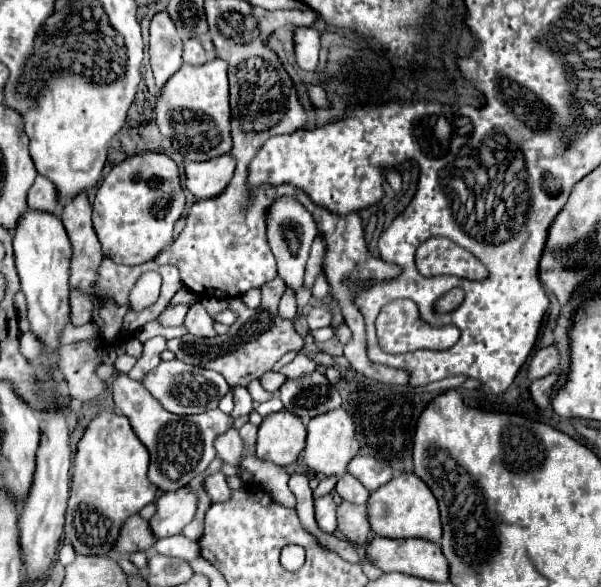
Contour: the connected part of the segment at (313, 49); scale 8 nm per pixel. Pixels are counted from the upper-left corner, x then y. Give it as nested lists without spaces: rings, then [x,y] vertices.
[[[297,28],[293,34],[295,62],[303,70],[315,70],[319,58],[319,32],[313,28]]]

